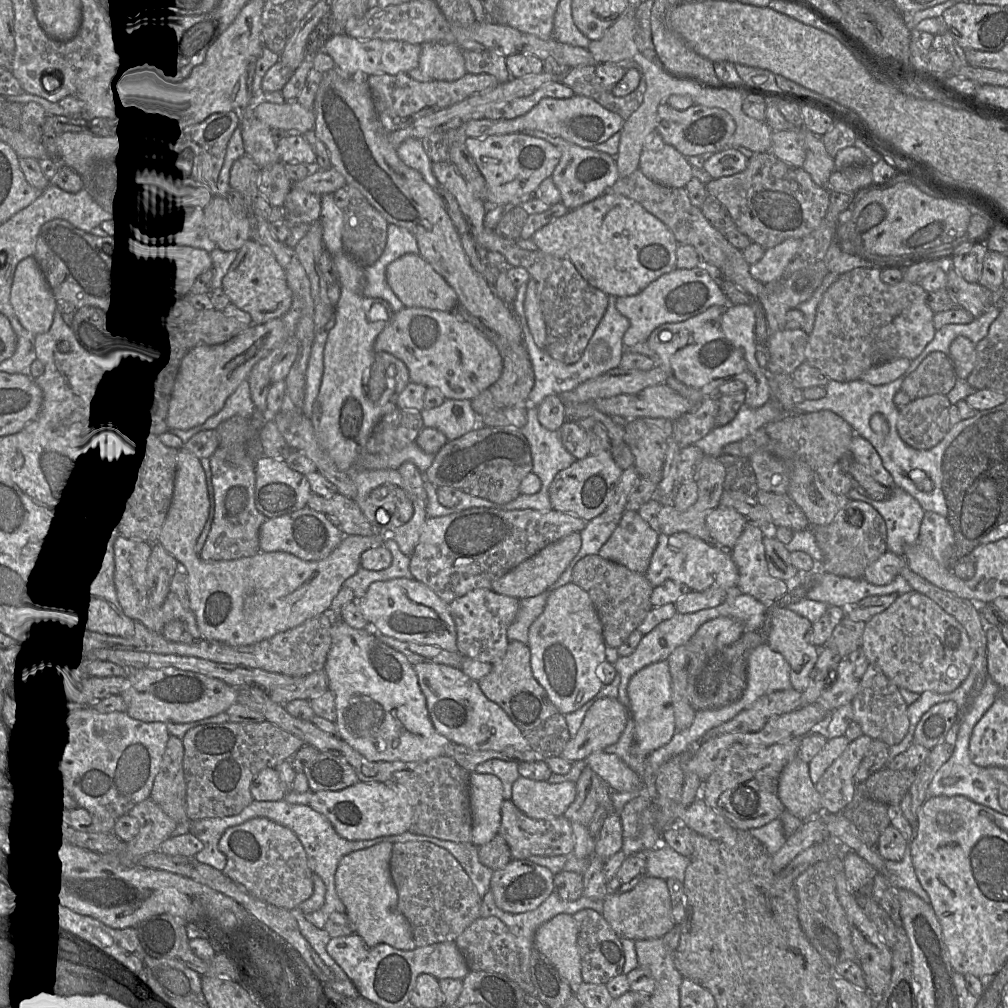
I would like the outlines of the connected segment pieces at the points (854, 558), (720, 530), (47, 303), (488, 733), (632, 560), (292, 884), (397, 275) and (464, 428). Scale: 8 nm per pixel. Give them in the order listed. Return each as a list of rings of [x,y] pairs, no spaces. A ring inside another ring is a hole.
[[[848,500],[835,518],[825,525],[809,526],[817,545],[822,551],[823,560],[817,566],[831,574],[842,577],[860,579],[865,570],[887,551],[887,529],[882,516],[869,504]],[[858,510],[863,515],[863,523],[860,527],[854,527],[847,521],[848,515]]]
[[[720,505],[706,517],[711,542],[729,551],[736,544],[747,523],[748,520],[736,510]]]
[[[27,257],[17,264],[10,303],[27,331],[37,335],[49,330],[57,301],[33,257]]]
[[[430,662],[417,663],[413,668],[425,696],[431,721],[437,732],[448,740],[474,750],[503,752],[507,747],[531,749],[526,736],[507,713],[497,703],[489,700],[479,682],[466,675],[462,669]]]
[[[625,510],[615,530],[599,549],[602,558],[624,565],[628,569],[645,573],[658,542],[659,531],[651,526],[634,510]]]
[[[256,817],[226,829],[218,848],[227,859],[222,872],[259,900],[292,910],[311,897],[313,873],[300,840],[289,828],[267,818]]]
[[[408,253],[394,260],[386,269],[386,279],[395,295],[405,307],[453,312],[458,306],[456,292],[420,254]]]
[[[445,398],[438,407],[422,409],[420,414],[424,427],[441,431],[448,441],[459,438],[473,430],[479,422],[470,401]]]

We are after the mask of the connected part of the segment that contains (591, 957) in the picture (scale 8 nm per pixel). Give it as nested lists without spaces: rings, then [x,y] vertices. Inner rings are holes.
[[[593,909],[579,910],[572,916],[577,925],[577,944],[583,982],[607,984],[614,977],[621,975],[625,964],[625,953],[621,938],[604,917]]]

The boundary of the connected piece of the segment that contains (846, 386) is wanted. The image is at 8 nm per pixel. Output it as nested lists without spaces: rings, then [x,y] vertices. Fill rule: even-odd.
[[[905,375],[885,385],[872,385],[862,380],[839,382],[829,380],[825,386],[826,395],[817,400],[804,399],[795,407],[796,413],[816,412],[829,410],[843,418],[854,430],[854,433],[865,438],[867,428],[870,426],[870,418],[875,414],[881,414],[887,420],[889,428],[895,428],[893,419],[898,419],[899,409],[893,403],[894,395],[901,390]]]

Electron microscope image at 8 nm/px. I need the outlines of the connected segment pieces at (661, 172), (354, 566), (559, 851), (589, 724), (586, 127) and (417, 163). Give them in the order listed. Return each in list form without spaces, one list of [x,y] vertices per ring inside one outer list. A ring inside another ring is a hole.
[[[654,131],[642,148],[639,169],[653,182],[675,188],[685,188],[692,175],[692,165],[673,146]]]
[[[185,449],[176,451],[173,493],[157,543],[170,553],[187,576],[187,597],[202,639],[231,646],[246,646],[292,629],[331,608],[332,601],[344,584],[361,566],[361,555],[370,548],[384,544],[385,535],[344,535],[339,545],[324,559],[307,561],[288,552],[262,552],[233,560],[204,561],[195,551],[197,538],[208,518],[210,502],[205,472],[201,461]]]
[[[511,800],[502,802],[500,835],[506,840],[513,859],[523,860],[531,856],[570,855],[574,849],[574,833],[571,822],[562,816],[534,819],[525,815]]]
[[[604,697],[595,701],[586,712],[576,736],[565,745],[561,757],[568,762],[586,759],[590,754],[603,751],[616,743],[627,723],[627,708],[617,698]]]
[[[574,94],[570,98],[542,98],[524,115],[513,119],[474,119],[463,124],[467,137],[485,138],[490,135],[522,133],[524,130],[539,130],[563,138],[577,146],[592,148],[606,141],[621,130],[624,119],[611,112],[592,98]]]
[[[406,139],[397,148],[397,155],[405,165],[420,172],[433,190],[438,190],[439,183],[432,172],[432,161],[427,155],[421,139]]]

